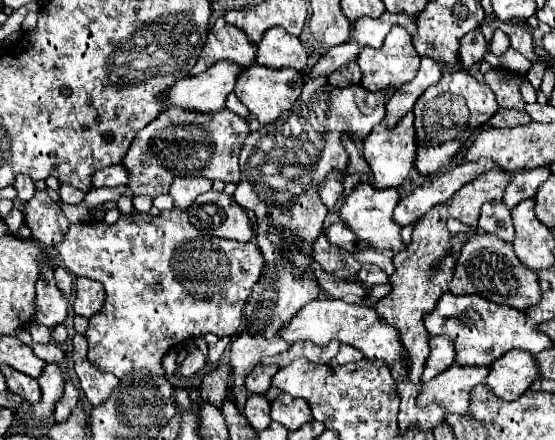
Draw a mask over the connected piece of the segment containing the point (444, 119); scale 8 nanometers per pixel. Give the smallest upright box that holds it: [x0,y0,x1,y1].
[415,72,497,176]

